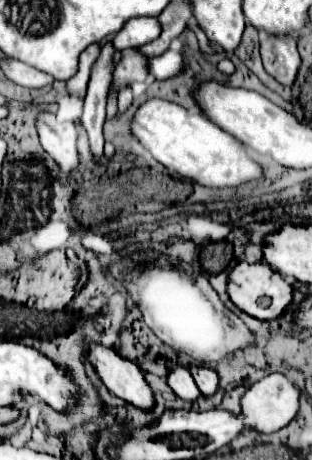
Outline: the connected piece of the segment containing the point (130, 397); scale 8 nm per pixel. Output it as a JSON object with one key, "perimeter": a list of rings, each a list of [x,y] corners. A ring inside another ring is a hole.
{"perimeter":[[[93,347],[93,351],[89,351],[89,361],[95,365],[97,375],[113,395],[141,411],[155,409],[153,389],[133,361],[123,359],[115,349],[109,347]]]}

